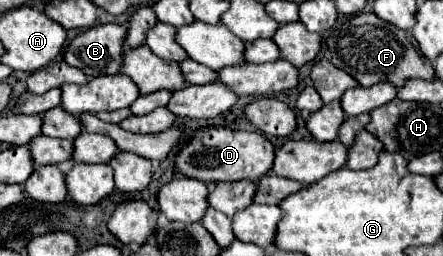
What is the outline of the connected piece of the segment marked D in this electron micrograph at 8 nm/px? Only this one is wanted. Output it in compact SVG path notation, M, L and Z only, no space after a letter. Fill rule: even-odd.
M202 127L196 129L188 143L174 155L176 173L200 181L256 181L270 171L274 147L262 133L232 131L230 127Z

